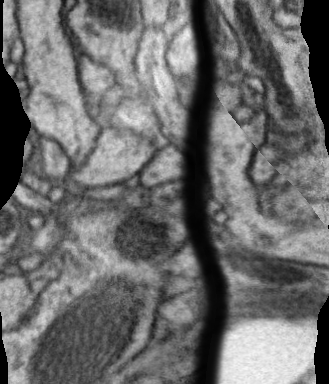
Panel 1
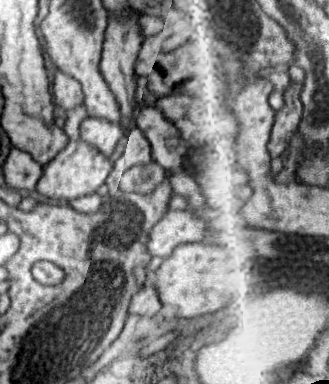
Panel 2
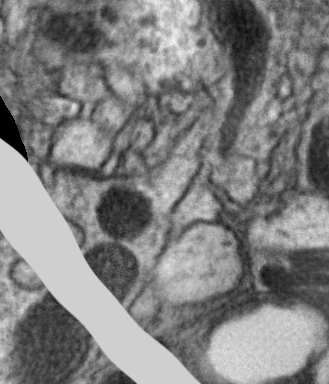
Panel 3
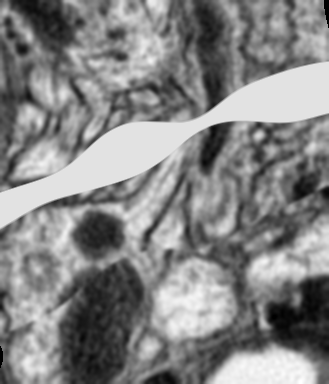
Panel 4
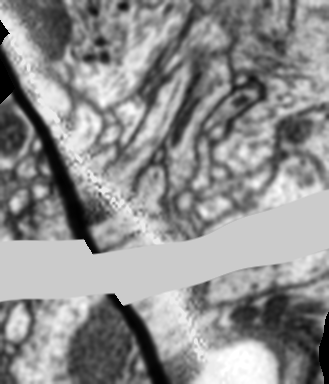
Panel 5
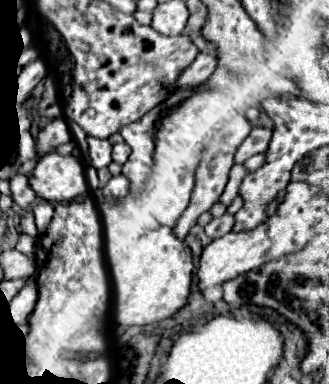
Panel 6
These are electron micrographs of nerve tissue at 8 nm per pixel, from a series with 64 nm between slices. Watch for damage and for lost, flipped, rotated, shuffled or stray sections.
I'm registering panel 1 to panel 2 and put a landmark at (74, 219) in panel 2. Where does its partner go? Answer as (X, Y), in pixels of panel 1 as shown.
(101, 209)

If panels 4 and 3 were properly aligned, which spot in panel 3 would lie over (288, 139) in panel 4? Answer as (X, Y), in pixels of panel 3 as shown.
(304, 101)

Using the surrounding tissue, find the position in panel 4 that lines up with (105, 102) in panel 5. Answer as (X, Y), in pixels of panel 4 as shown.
(115, 90)

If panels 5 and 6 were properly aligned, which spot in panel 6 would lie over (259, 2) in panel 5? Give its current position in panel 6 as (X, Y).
(260, 41)

